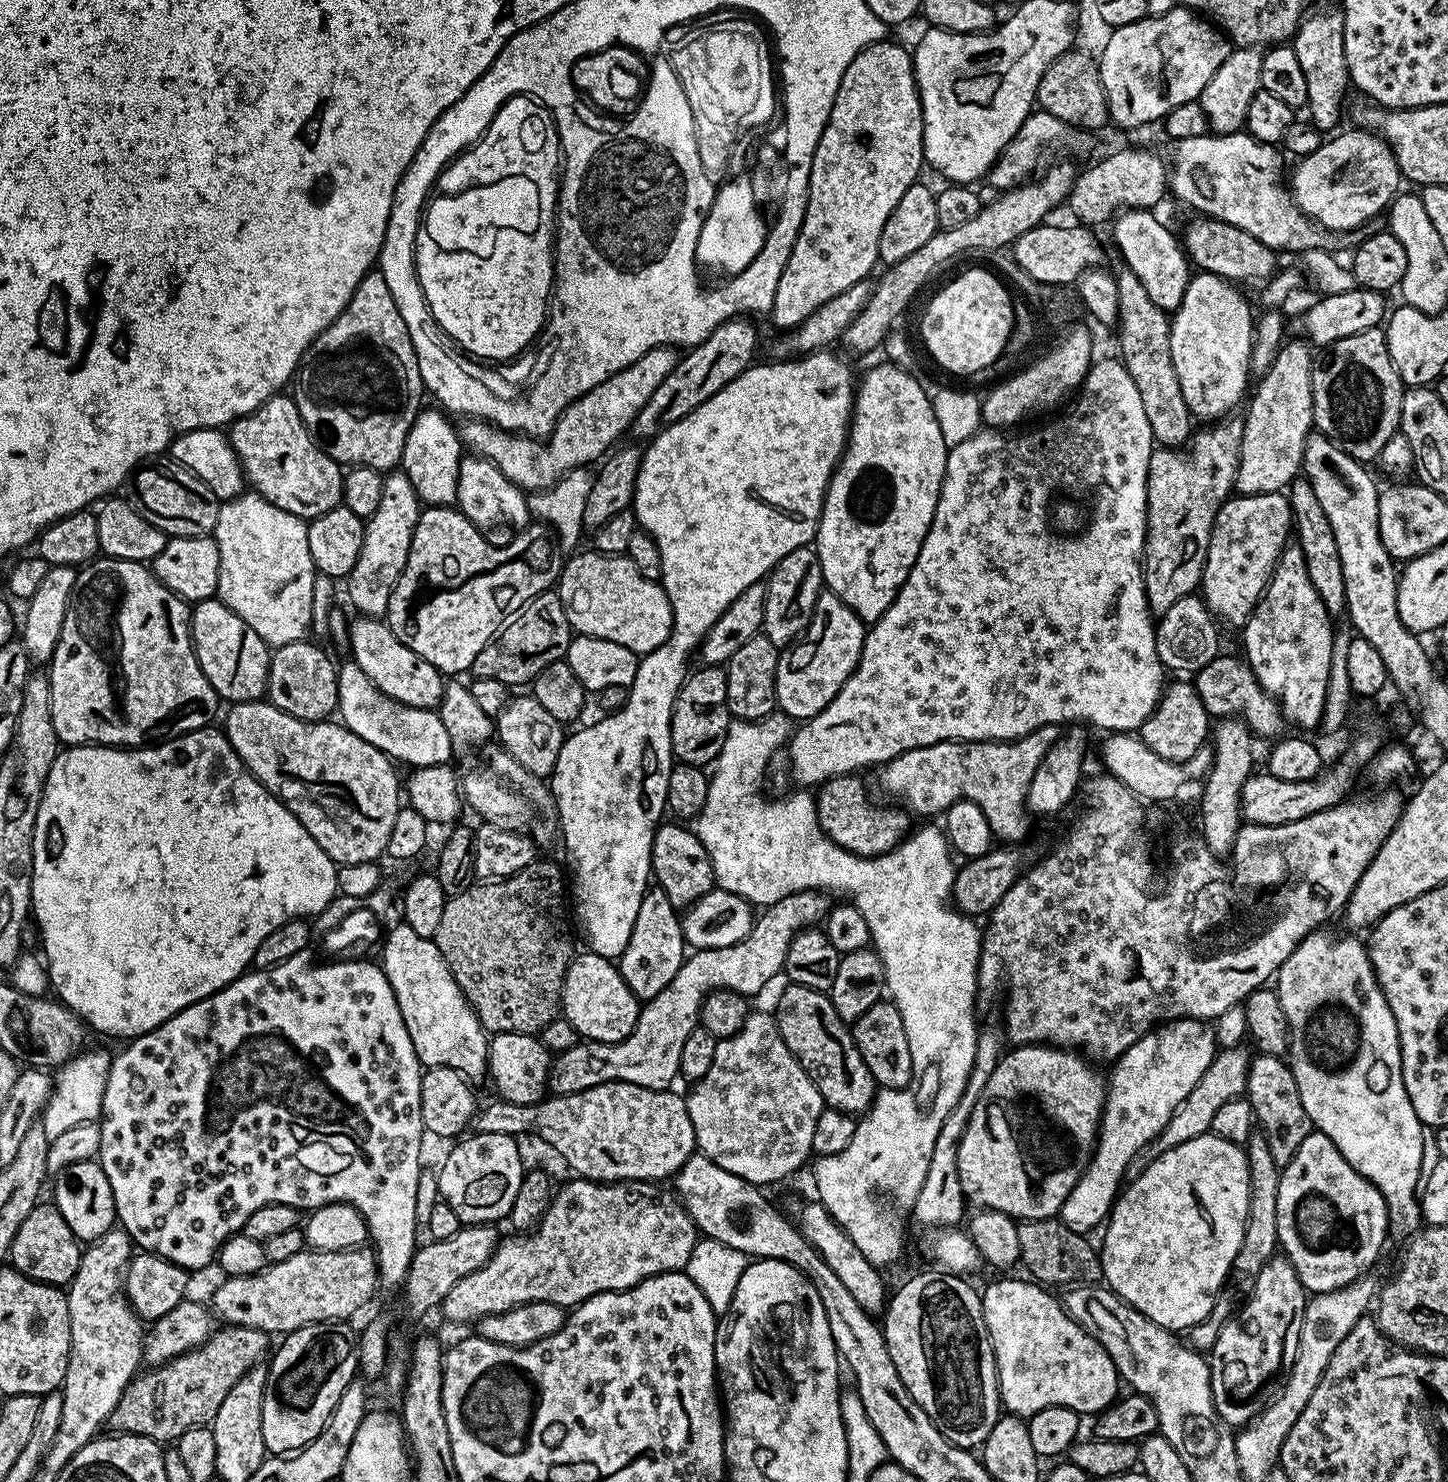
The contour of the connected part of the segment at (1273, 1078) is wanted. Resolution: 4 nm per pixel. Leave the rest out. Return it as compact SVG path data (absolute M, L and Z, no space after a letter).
M1257 1055L1250 1064L1246 1098L1252 1107L1252 1115L1255 1123L1269 1144L1271 1157L1280 1170L1284 1169L1294 1158L1298 1146L1302 1146L1302 1141L1314 1130L1312 1120L1302 1106L1302 1098L1298 1098L1298 1082L1294 1082L1294 1074L1288 1068L1287 1063L1279 1056Z

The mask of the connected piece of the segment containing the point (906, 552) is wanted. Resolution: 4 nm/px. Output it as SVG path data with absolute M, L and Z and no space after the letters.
M891 362L876 364L864 377L859 377L854 388L854 407L852 409L852 423L848 430L848 443L844 446L844 454L840 463L836 465L832 473L832 481L828 483L828 492L824 496L824 509L820 515L820 525L816 531L814 547L820 565L827 591L833 592L865 625L871 626L886 614L888 607L894 602L894 598L900 593L900 587L906 582L918 554L922 550L922 542L930 530L930 522L934 518L934 510L938 506L940 487L944 485L944 471L946 470L946 458L948 457L948 443L942 438L942 430L938 427L938 418L934 418L934 406L929 389L924 389L911 375L911 371L898 367Z

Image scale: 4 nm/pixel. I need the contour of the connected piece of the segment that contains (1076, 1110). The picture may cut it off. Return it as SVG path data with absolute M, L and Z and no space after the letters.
M1021 1044L1005 1051L1004 1055L1000 1057L998 1066L994 1066L994 1074L990 1074L990 1082L986 1082L986 1090L982 1090L978 1102L974 1102L970 1122L966 1122L966 1130L962 1134L958 1146L958 1178L962 1182L964 1199L969 1205L976 1204L972 1206L977 1209L998 1210L1002 1214L1011 1216L1017 1222L1050 1219L1059 1213L1070 1194L1070 1190L1074 1190L1078 1178L1084 1173L1088 1161L1092 1159L1092 1150L1096 1147L1100 1115L1104 1113L1106 1080L1103 1075L1100 1077L1100 1072L1095 1067L1099 1068L1095 1063L1089 1062L1083 1055L1077 1054L1075 1051L1047 1044Z

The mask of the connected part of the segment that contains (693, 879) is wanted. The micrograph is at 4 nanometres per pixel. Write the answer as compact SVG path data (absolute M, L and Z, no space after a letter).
M680 822L661 823L654 834L652 843L652 876L655 883L666 890L666 898L678 910L686 910L698 898L702 898L717 887L714 866L710 862L710 854L706 846L697 838L691 827Z

